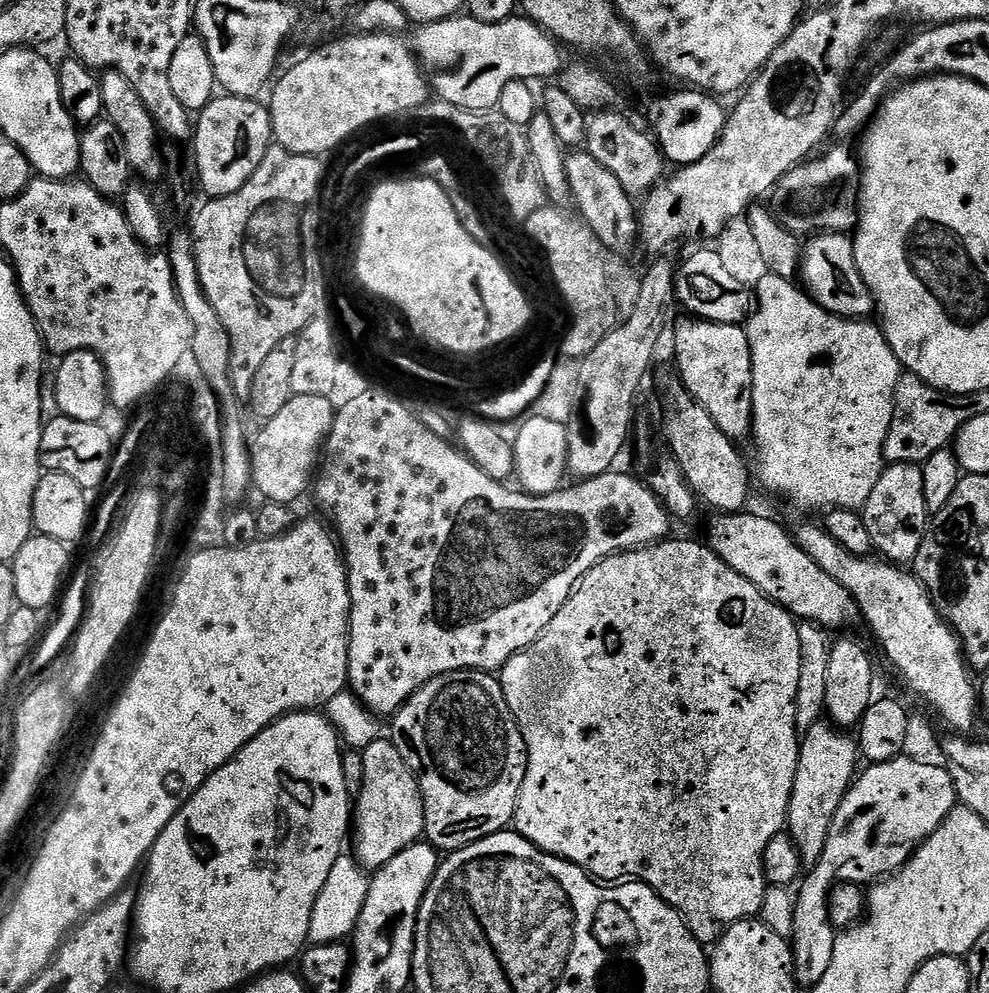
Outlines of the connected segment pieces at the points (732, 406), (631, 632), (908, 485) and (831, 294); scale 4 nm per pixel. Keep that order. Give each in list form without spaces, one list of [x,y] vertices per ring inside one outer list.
[[[699,318],[684,319],[688,320],[682,321],[676,328],[676,368],[680,371],[679,383],[683,384],[684,389],[692,395],[694,402],[698,406],[702,406],[702,410],[706,410],[706,414],[710,414],[710,418],[714,418],[714,426],[718,426],[718,430],[722,430],[724,436],[730,437],[733,442],[747,441],[752,431],[752,355],[750,354],[747,331],[739,324],[719,324],[718,322],[710,322]]]
[[[665,539],[659,544],[649,544],[647,548],[636,548],[633,552],[617,552],[614,556],[608,556],[602,563],[595,564],[580,579],[579,584],[572,591],[572,596],[566,602],[566,606],[562,606],[562,610],[558,610],[558,614],[554,614],[554,622],[550,622],[550,626],[546,626],[544,633],[530,647],[514,654],[504,663],[504,667],[498,673],[498,679],[504,691],[506,702],[518,722],[520,733],[526,742],[526,750],[528,751],[528,769],[526,770],[526,778],[522,782],[522,790],[516,807],[515,831],[519,832],[521,836],[525,836],[530,843],[535,844],[543,852],[549,852],[551,856],[560,856],[563,860],[576,864],[597,881],[628,881],[649,884],[656,895],[660,896],[681,916],[699,944],[712,946],[719,940],[720,935],[724,933],[729,924],[739,920],[750,920],[759,917],[760,914],[766,887],[764,851],[766,845],[770,843],[770,838],[774,838],[780,832],[785,831],[788,822],[790,794],[794,790],[794,778],[798,774],[798,758],[800,757],[802,736],[796,729],[795,706],[796,695],[798,694],[798,670],[802,670],[802,654],[798,642],[797,621],[785,608],[778,607],[773,600],[760,593],[749,580],[742,578],[742,574],[738,574],[733,568],[726,566],[720,558],[713,554],[707,543],[700,541],[699,544],[696,540],[672,539]]]
[[[888,464],[878,478],[878,486],[874,486],[870,498],[862,506],[862,517],[873,549],[885,561],[904,566],[915,560],[930,523],[930,513],[922,494],[920,465]]]
[[[822,232],[813,235],[803,245],[798,272],[801,277],[804,275],[803,287],[808,296],[833,316],[868,318],[873,315],[874,305],[852,259],[852,240],[845,233]]]

